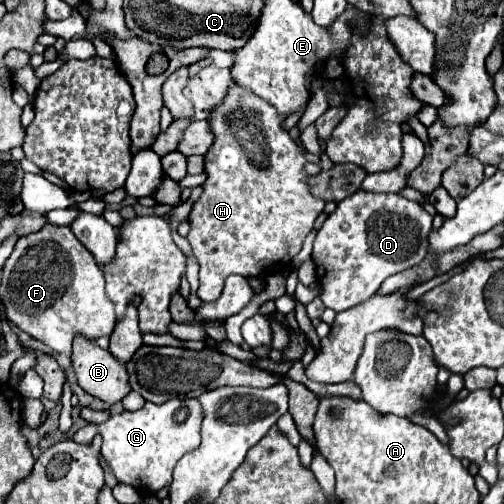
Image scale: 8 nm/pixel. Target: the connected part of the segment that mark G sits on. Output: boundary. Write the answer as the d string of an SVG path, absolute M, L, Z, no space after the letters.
M174 398L174 400L168 400L168 402L160 404L160 406L146 402L146 406L142 410L138 410L138 412L122 412L118 416L108 418L102 424L89 424L83 427L82 430L78 430L74 434L73 440L78 443L80 440L85 445L88 445L96 435L100 434L102 436L102 456L106 458L106 462L114 470L116 478L122 484L134 486L136 490L142 490L142 492L144 490L152 490L152 492L156 492L156 490L172 484L172 472L174 472L176 462L186 452L190 452L190 450L194 450L194 448L200 446L200 424L202 424L202 408L200 408L200 402L194 400L194 398L192 400Z

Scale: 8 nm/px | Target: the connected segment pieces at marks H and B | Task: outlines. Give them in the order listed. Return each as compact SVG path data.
M238 84L228 86L224 100L212 108L212 116L208 116L214 142L204 156L206 182L202 184L202 196L192 206L188 216L192 226L188 242L200 264L198 298L202 302L216 300L216 296L222 292L224 280L230 274L264 278L266 274L284 270L300 252L304 238L314 228L314 220L324 210L326 202L308 192L308 174L304 170L306 152L302 144L292 140L288 130L282 128L284 118L286 116L280 116L272 104L248 92L246 88L240 88Z
M76 336L74 340L72 370L78 384L106 404L116 404L130 392L126 366L84 336Z

